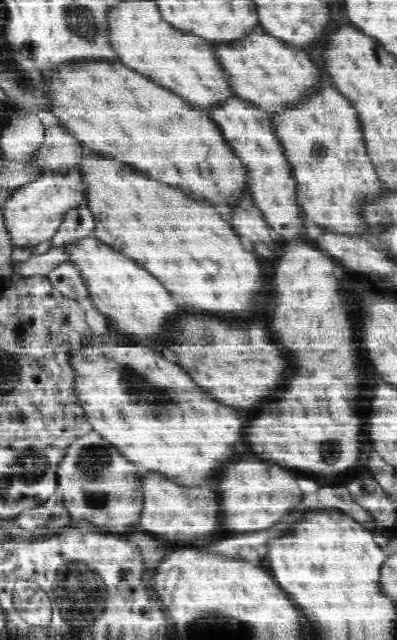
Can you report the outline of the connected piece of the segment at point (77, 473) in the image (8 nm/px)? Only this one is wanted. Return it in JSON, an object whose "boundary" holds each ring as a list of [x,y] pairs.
{"boundary":[[[96,430],[88,432],[86,436],[80,436],[72,442],[66,458],[60,468],[60,486],[64,490],[64,502],[70,506],[70,512],[74,518],[86,518],[98,526],[128,526],[141,520],[144,508],[144,476],[147,472],[144,468],[138,468],[134,462],[120,454],[116,446],[112,446],[110,440],[100,436]]]}

